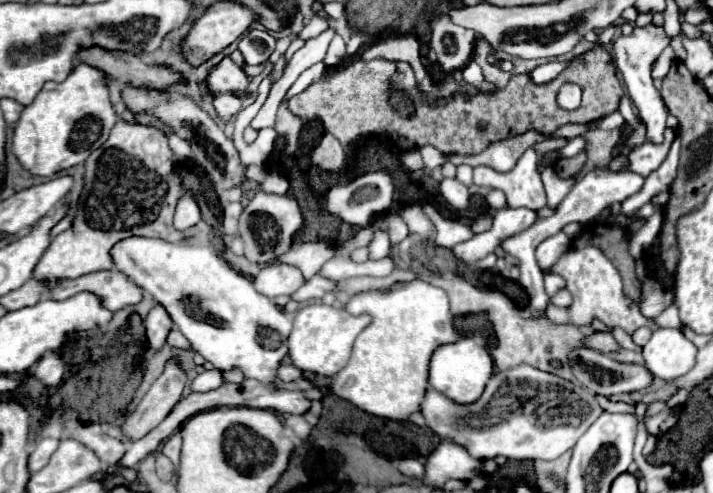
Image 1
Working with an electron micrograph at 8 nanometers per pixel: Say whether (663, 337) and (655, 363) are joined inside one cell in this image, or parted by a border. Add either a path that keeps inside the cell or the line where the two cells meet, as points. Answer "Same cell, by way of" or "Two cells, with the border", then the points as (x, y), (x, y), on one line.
Same cell, by way of (659, 350)

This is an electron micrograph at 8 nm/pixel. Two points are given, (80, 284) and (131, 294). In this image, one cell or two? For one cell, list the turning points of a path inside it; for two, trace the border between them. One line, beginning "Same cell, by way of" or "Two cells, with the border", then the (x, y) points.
Same cell, by way of (105, 291)

